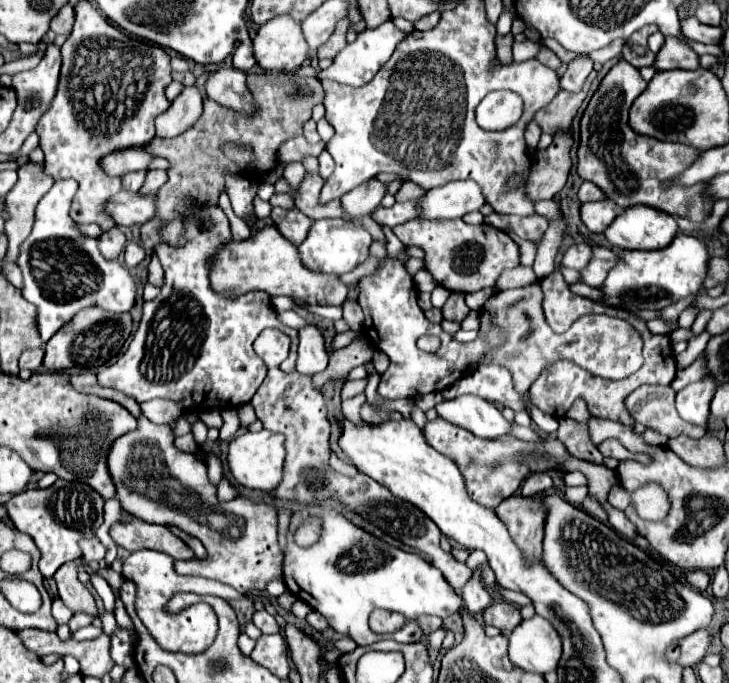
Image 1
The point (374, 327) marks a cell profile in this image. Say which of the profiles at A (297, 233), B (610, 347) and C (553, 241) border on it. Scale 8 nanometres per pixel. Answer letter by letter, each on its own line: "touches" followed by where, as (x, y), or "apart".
A: apart
B: touches (497, 346)
C: apart

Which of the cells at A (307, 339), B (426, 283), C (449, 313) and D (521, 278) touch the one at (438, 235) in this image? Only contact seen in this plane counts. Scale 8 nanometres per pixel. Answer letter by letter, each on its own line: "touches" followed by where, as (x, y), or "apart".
A: apart
B: touches (431, 275)
C: touches (458, 291)
D: touches (504, 271)

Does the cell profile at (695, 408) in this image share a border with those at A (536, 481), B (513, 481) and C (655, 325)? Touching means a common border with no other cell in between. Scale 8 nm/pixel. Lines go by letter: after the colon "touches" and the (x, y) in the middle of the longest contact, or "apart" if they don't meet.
A: apart
B: apart
C: apart

